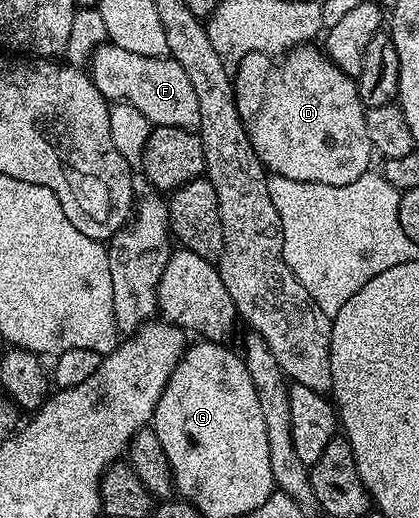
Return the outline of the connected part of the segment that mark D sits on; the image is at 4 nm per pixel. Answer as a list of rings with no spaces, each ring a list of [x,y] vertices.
[[[303,45],[295,47],[292,51],[287,51],[277,61],[270,57],[247,57],[237,64],[234,80],[234,96],[236,97],[236,109],[240,113],[240,121],[246,130],[248,141],[256,153],[256,157],[262,162],[270,175],[279,175],[292,181],[304,181],[305,183],[319,183],[320,185],[348,185],[356,181],[356,177],[366,174],[371,170],[370,155],[372,148],[368,137],[368,125],[366,124],[367,108],[362,105],[362,98],[358,95],[357,82],[351,76],[345,75],[335,63],[330,60],[330,56],[325,50],[314,48],[314,45]]]

